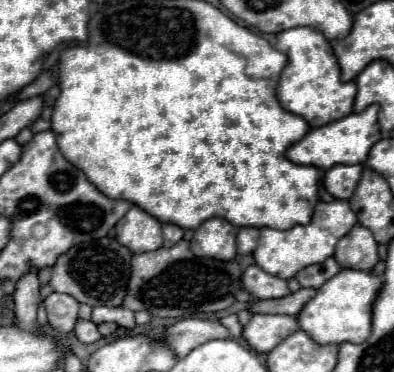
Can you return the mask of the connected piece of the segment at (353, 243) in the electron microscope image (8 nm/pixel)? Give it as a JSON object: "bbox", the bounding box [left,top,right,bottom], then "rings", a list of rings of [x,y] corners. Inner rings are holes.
{"bbox":[334,225,378,271],"rings":[[[354,225],[352,231],[338,241],[334,257],[342,267],[370,271],[378,263],[378,243],[370,229]]]}

